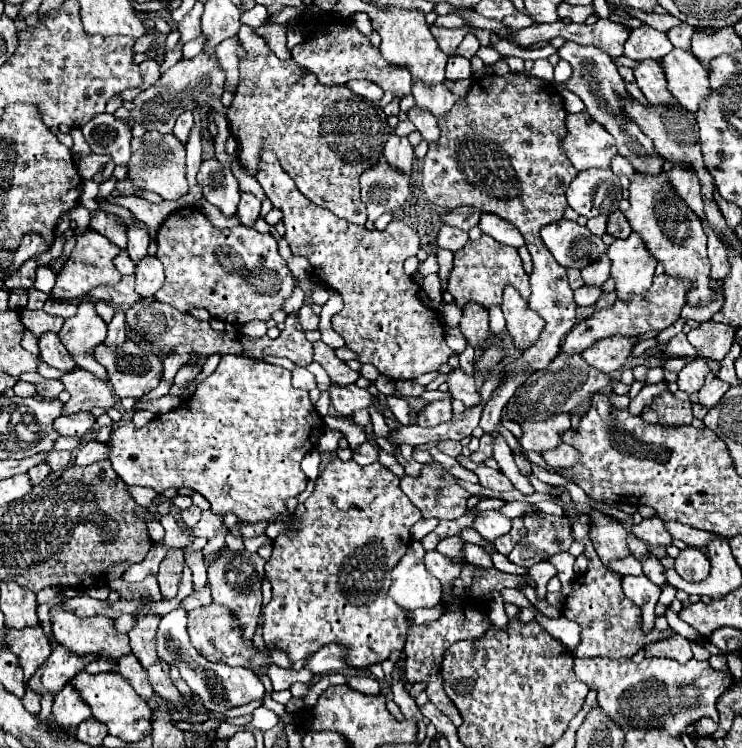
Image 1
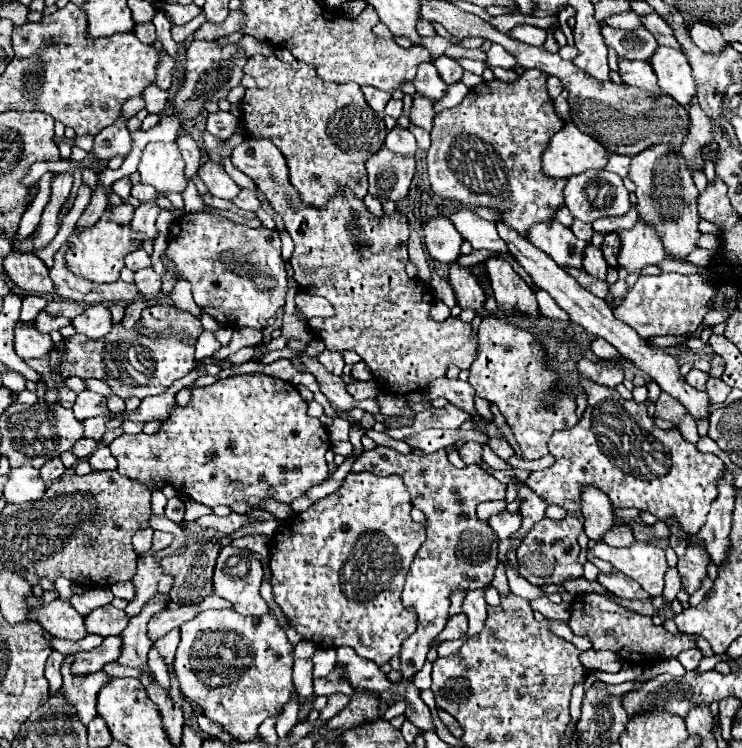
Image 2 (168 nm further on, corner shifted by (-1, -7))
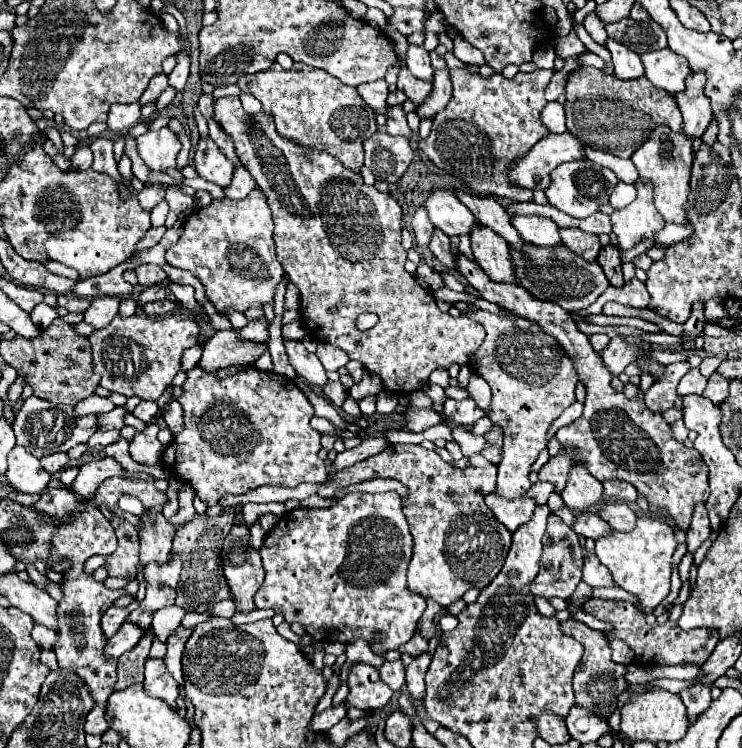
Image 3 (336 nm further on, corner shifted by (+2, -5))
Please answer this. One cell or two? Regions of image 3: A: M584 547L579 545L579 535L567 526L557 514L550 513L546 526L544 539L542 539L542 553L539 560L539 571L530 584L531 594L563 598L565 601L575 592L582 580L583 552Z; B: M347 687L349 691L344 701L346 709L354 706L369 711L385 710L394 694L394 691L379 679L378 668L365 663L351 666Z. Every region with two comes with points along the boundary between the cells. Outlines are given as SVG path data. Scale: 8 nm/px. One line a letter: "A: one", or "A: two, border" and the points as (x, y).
A: one
B: one

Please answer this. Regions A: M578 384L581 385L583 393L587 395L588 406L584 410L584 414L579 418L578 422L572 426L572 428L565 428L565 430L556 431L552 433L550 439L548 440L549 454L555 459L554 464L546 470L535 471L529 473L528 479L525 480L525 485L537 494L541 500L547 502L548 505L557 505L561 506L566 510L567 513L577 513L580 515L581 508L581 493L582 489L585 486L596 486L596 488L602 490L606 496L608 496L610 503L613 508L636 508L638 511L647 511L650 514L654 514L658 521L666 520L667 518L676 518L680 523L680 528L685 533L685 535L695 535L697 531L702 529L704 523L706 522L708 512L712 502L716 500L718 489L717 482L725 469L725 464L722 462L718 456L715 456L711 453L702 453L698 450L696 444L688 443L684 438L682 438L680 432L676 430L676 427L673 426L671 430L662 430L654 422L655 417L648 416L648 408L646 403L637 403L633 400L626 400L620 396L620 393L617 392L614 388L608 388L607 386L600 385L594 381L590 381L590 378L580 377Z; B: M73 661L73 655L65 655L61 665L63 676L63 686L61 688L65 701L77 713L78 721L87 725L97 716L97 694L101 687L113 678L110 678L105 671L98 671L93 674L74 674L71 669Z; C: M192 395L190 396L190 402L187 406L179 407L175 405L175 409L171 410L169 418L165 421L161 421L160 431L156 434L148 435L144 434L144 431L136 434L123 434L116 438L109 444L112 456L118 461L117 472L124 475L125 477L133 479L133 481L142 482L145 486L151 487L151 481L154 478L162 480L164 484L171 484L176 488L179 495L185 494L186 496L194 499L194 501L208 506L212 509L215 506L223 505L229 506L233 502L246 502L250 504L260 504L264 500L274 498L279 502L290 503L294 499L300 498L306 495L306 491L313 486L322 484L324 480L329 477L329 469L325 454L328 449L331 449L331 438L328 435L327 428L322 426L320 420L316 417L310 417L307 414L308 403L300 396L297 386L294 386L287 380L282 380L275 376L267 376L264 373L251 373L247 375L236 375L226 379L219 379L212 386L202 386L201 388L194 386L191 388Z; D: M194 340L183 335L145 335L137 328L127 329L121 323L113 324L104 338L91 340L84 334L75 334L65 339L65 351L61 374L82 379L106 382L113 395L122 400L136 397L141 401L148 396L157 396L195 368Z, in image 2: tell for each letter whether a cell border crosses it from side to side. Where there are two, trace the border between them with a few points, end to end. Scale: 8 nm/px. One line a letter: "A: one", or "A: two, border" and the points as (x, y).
A: one
B: one
C: one
D: one

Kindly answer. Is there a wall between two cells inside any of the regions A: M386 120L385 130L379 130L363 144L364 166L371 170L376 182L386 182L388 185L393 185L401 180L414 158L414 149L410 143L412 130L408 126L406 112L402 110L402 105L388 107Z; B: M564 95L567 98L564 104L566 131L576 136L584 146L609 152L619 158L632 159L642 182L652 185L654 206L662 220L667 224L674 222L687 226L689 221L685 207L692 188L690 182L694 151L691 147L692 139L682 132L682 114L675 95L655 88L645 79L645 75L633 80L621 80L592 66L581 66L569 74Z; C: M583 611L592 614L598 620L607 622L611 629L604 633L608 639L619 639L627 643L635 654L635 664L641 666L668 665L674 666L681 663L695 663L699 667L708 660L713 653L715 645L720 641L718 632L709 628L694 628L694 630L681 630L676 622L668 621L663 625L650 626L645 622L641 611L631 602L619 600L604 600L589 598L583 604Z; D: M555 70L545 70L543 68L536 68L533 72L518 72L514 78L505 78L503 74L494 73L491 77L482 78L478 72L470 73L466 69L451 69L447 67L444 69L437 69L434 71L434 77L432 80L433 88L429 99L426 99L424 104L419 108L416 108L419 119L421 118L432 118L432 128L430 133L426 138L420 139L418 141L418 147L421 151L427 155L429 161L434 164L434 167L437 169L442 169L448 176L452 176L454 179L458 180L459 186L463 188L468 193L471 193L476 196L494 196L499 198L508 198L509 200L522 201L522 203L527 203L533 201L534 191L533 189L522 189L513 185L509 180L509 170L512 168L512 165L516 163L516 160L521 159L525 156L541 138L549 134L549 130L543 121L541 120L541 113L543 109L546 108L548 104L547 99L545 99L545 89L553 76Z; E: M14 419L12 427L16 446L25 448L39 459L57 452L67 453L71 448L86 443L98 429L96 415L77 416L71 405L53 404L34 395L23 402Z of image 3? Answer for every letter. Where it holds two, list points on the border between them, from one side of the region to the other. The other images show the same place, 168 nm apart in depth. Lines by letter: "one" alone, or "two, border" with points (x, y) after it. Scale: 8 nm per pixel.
A: two, border (384, 130), (391, 135), (404, 135), (409, 139)
B: two, border (681, 131), (676, 132), (666, 125), (659, 125), (630, 156), (631, 158)
C: one
D: two, border (450, 70), (451, 94), (448, 102), (443, 109), (431, 117)
E: one

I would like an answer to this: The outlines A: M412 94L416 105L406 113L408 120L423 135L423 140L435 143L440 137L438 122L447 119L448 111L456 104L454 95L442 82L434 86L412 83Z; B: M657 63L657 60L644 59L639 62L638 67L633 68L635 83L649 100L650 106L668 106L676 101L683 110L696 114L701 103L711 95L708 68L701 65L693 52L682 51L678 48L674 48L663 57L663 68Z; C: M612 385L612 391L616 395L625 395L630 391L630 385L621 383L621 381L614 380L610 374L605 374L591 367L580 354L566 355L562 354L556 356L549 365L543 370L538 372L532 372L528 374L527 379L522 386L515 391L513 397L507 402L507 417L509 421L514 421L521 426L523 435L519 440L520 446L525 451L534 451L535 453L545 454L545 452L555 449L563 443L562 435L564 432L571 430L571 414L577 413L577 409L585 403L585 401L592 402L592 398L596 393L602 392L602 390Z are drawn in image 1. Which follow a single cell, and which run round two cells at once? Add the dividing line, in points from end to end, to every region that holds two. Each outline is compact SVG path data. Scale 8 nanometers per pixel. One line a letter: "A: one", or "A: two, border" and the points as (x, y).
A: two, border (416, 106), (426, 110), (437, 122)
B: two, border (662, 68), (667, 89), (675, 100)
C: two, border (570, 414), (554, 414), (541, 421), (522, 422), (519, 425)

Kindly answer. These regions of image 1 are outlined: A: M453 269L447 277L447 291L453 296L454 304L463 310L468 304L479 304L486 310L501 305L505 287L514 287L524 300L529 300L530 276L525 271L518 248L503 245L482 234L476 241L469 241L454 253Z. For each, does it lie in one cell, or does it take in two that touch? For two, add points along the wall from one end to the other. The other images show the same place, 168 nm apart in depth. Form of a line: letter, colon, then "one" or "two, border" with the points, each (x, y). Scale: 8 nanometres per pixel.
A: one

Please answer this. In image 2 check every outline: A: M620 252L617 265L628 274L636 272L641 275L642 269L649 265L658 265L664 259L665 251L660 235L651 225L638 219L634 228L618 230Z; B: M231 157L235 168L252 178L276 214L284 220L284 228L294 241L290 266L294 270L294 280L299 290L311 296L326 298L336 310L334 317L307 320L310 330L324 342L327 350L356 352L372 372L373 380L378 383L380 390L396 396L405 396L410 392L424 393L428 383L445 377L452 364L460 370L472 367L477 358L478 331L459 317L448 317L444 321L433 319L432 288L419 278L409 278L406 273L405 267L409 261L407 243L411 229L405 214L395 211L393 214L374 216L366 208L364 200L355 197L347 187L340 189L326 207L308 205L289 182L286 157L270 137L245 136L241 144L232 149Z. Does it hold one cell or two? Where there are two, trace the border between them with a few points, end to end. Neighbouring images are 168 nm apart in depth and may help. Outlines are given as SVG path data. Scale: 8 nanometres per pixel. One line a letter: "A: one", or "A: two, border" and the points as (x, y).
A: one
B: one

